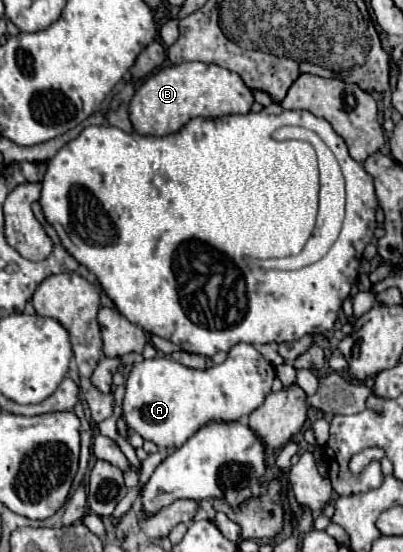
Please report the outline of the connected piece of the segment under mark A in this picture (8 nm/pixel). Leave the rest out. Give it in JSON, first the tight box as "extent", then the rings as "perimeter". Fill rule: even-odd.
{"extent":[123,343,275,449],"perimeter":[[[249,343],[233,345],[223,363],[213,365],[205,371],[185,367],[171,357],[143,359],[133,365],[133,369],[127,377],[127,391],[123,397],[123,417],[131,429],[135,429],[143,439],[153,441],[159,449],[179,447],[201,425],[205,425],[209,421],[217,421],[217,419],[239,421],[241,417],[249,415],[253,409],[257,409],[263,403],[265,395],[271,391],[273,379],[275,379],[275,367]]]}

